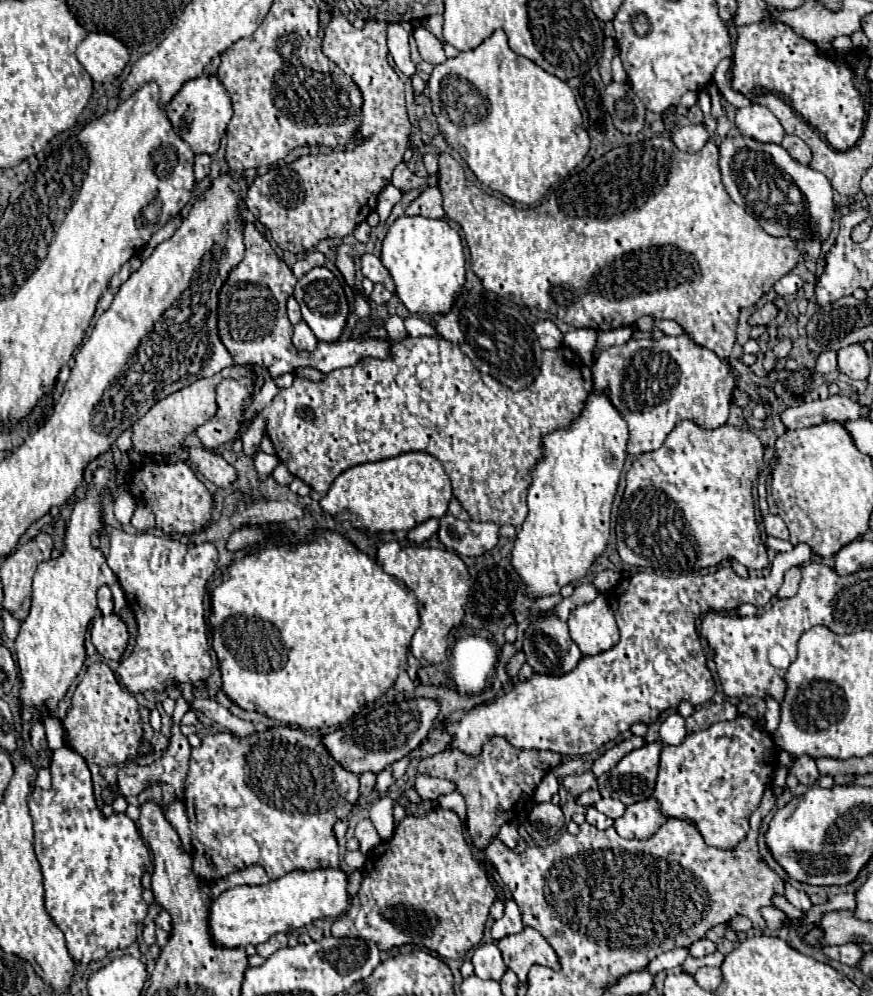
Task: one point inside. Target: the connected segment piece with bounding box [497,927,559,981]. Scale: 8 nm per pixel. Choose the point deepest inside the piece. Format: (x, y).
(520, 951)

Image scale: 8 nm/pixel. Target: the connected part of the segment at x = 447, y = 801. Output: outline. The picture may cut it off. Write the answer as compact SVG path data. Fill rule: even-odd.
M455 791L455 793L451 793L451 795L443 795L443 797L439 799L439 805L445 807L445 809L455 811L455 813L461 817L461 821L465 823L465 799L463 799L461 793Z

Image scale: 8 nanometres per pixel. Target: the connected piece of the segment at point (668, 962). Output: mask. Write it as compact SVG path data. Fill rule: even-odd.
M689 947L673 949L673 951L669 951L669 953L663 953L663 955L655 957L655 959L647 965L647 969L649 969L653 975L657 975L657 973L661 973L661 971L671 971L671 969L679 967L679 965L687 959L687 955L689 955Z

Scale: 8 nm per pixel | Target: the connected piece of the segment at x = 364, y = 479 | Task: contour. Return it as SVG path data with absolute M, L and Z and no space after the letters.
M411 451L343 471L319 503L333 519L349 521L355 529L409 531L427 519L441 519L451 497L451 479L441 461L429 453Z

